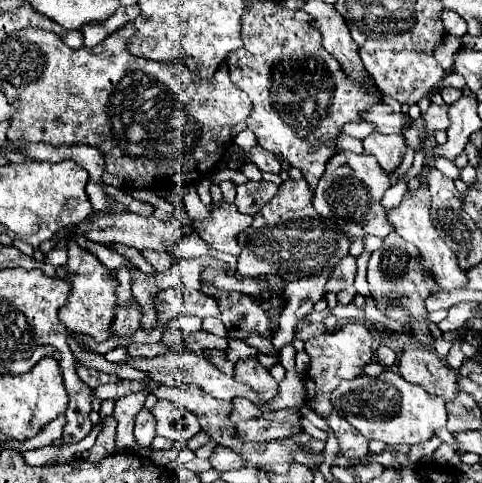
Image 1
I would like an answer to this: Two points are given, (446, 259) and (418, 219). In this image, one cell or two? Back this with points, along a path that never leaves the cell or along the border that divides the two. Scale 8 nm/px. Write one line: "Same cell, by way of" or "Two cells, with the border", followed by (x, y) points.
Same cell, by way of (446, 257)

